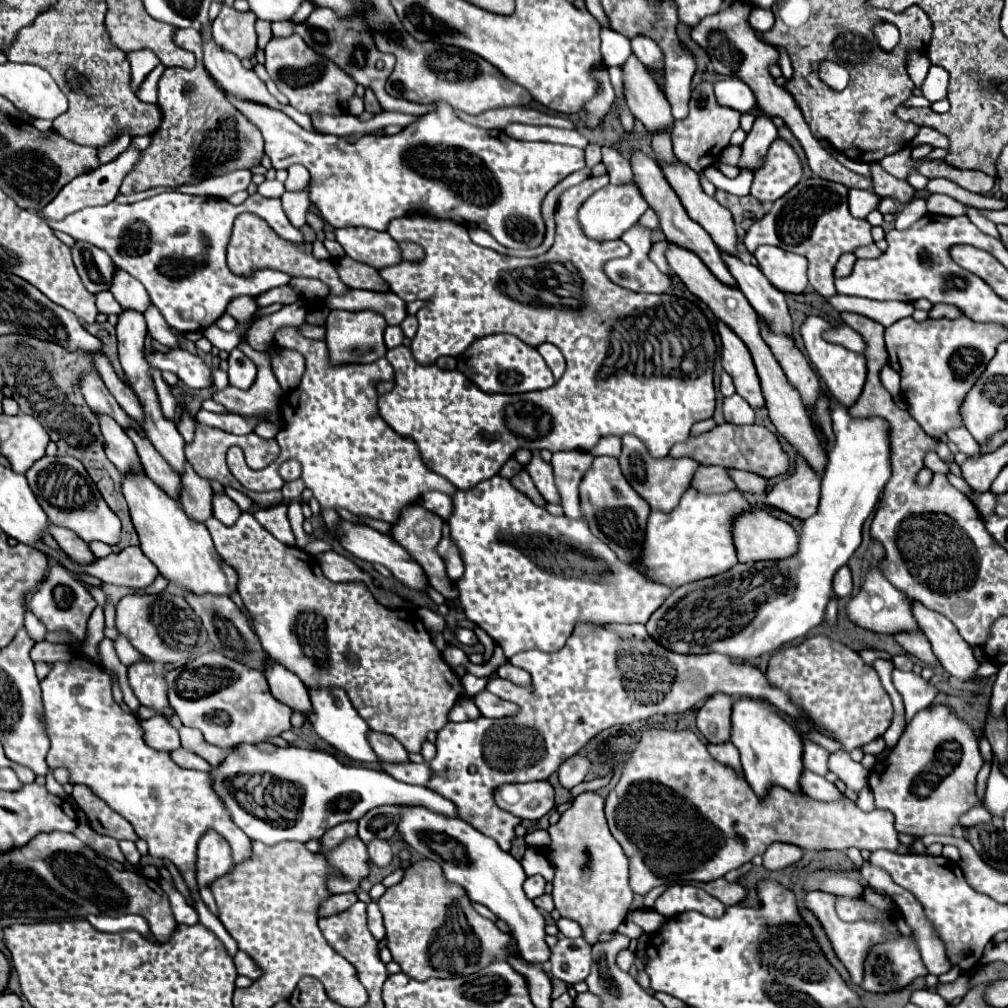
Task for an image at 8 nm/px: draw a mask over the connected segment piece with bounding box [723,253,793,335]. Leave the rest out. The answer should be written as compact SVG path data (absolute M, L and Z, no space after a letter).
M723 253L723 261L727 263L731 275L737 279L737 287L743 291L757 315L765 319L773 331L785 331L785 335L791 335L793 321L787 311L785 297L765 279L765 275L761 275L761 269L745 265L739 257L731 257L727 253Z

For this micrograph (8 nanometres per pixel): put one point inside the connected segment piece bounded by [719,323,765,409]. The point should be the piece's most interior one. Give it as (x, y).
(736, 359)

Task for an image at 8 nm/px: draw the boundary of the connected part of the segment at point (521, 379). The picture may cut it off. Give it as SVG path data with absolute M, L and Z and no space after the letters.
M489 335L475 339L469 345L469 351L463 351L457 357L457 369L463 375L467 375L467 379L477 383L481 391L487 393L525 393L525 391L549 389L555 383L539 351L535 347L529 347L515 335Z

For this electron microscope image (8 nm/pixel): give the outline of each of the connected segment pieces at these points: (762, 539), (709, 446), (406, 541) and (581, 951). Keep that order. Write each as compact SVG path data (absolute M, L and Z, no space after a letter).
M751 511L747 515L737 517L735 527L733 527L733 539L735 539L735 545L737 545L739 563L775 561L775 559L787 559L789 555L795 555L799 533L789 523L775 519L765 511Z
M731 423L717 425L709 433L703 433L695 439L689 437L687 443L673 445L669 457L693 457L701 465L721 465L729 469L753 471L767 479L785 475L789 471L789 455L781 447L777 435L763 425L731 425Z
M417 503L417 505L407 507L407 509L401 513L399 521L393 525L391 535L393 535L395 541L399 541L399 543L413 555L413 559L417 559L417 563L421 563L421 567L423 567L425 573L429 575L431 587L433 587L435 591L439 591L445 599L455 601L455 599L457 599L457 589L455 589L453 581L447 577L443 559L435 553L435 545L437 545L439 539L441 539L441 529L443 529L443 525L445 525L445 519L443 519L443 517L439 517L437 513L425 509L425 507L421 507L421 505Z
M559 937L559 943L551 949L549 961L551 961L551 975L573 985L589 975L593 961L591 945L583 937L577 939Z

